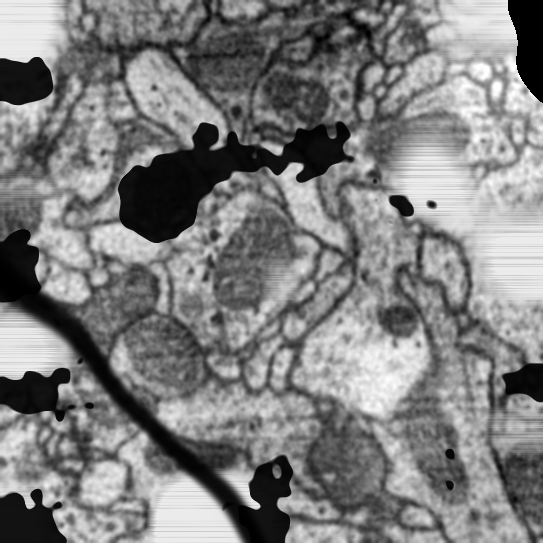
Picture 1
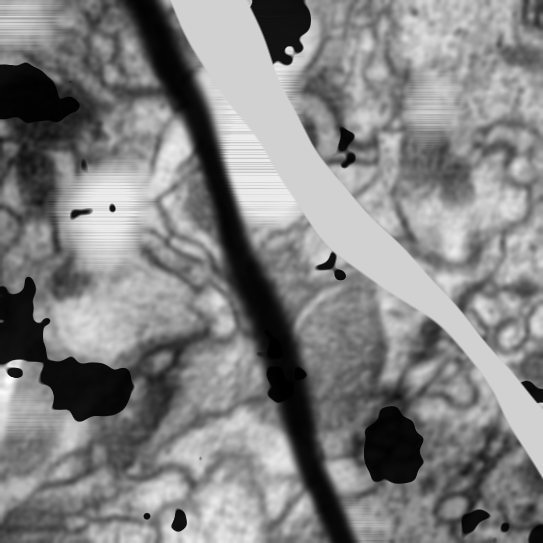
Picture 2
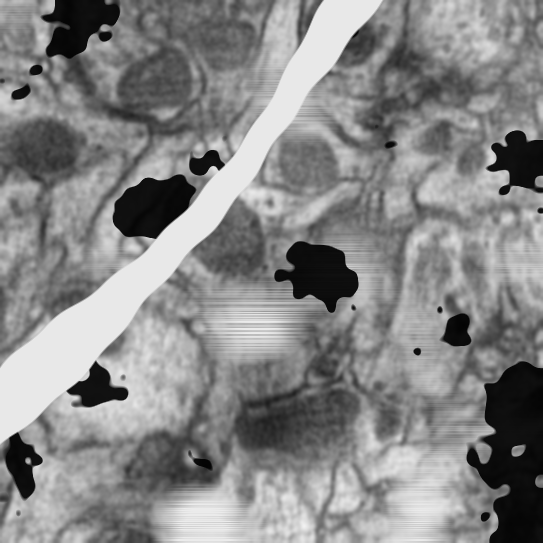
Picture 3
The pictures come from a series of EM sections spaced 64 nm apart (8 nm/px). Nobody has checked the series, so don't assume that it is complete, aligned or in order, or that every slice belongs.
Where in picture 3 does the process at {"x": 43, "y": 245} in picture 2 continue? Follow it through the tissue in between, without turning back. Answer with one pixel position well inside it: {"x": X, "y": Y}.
{"x": 20, "y": 240}

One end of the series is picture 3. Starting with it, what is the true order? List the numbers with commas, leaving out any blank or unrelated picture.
3, 1, 2

